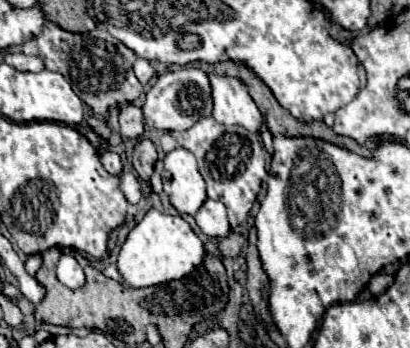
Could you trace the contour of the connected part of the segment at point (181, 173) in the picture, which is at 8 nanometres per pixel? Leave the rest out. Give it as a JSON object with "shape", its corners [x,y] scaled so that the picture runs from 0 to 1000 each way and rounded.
{"shape":[[[427,425],[402,448],[398,546],[437,615],[476,621],[505,575],[500,517],[485,500],[480,460],[451,425]]]}

